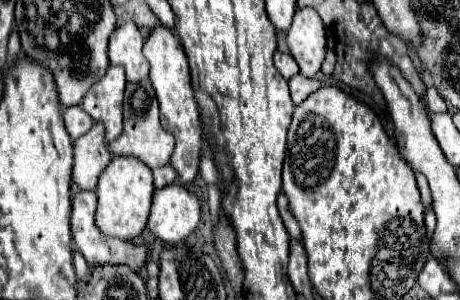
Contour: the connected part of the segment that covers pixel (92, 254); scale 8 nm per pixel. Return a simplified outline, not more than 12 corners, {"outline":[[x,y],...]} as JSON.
{"outline":[[94,191],[72,199],[72,237],[86,263],[140,271],[146,243],[120,241],[94,225]]}

